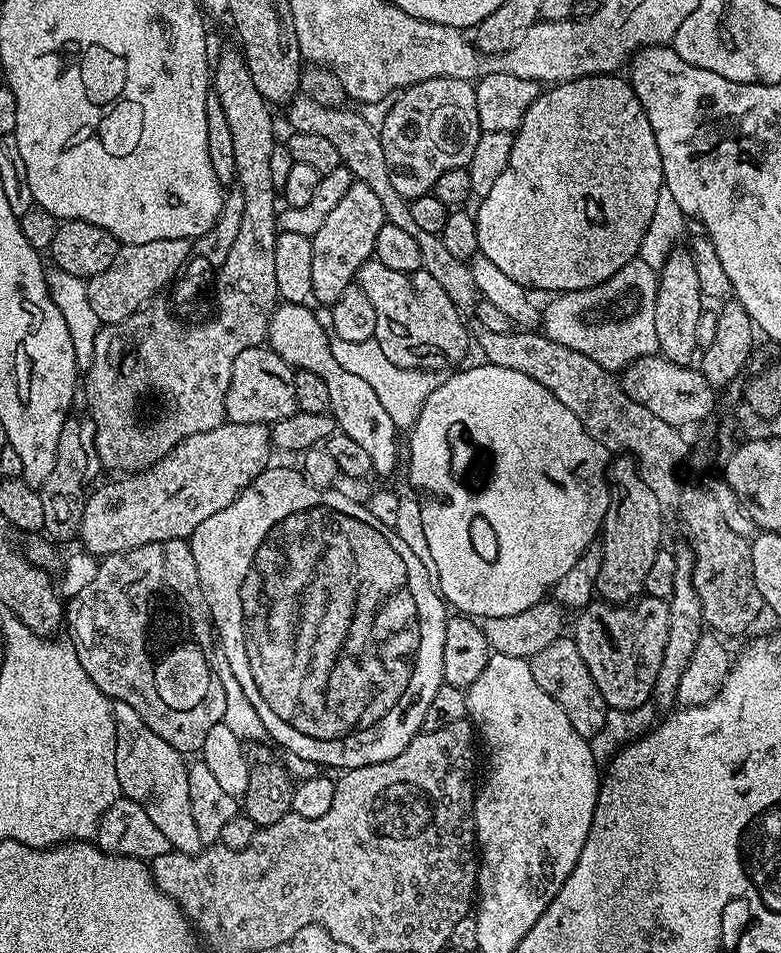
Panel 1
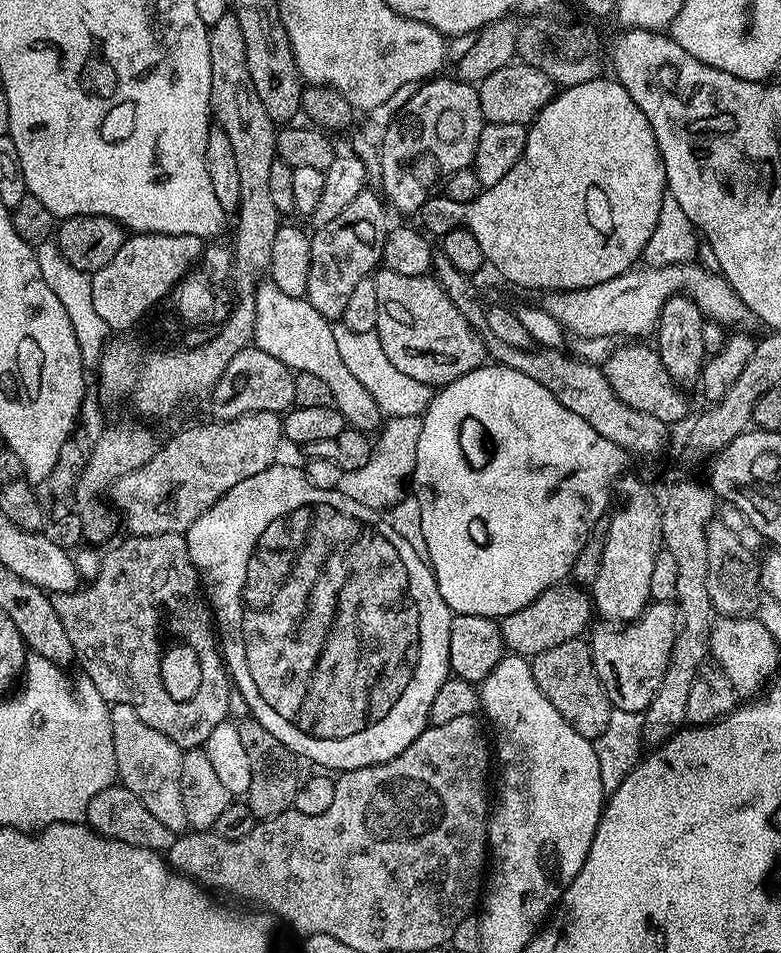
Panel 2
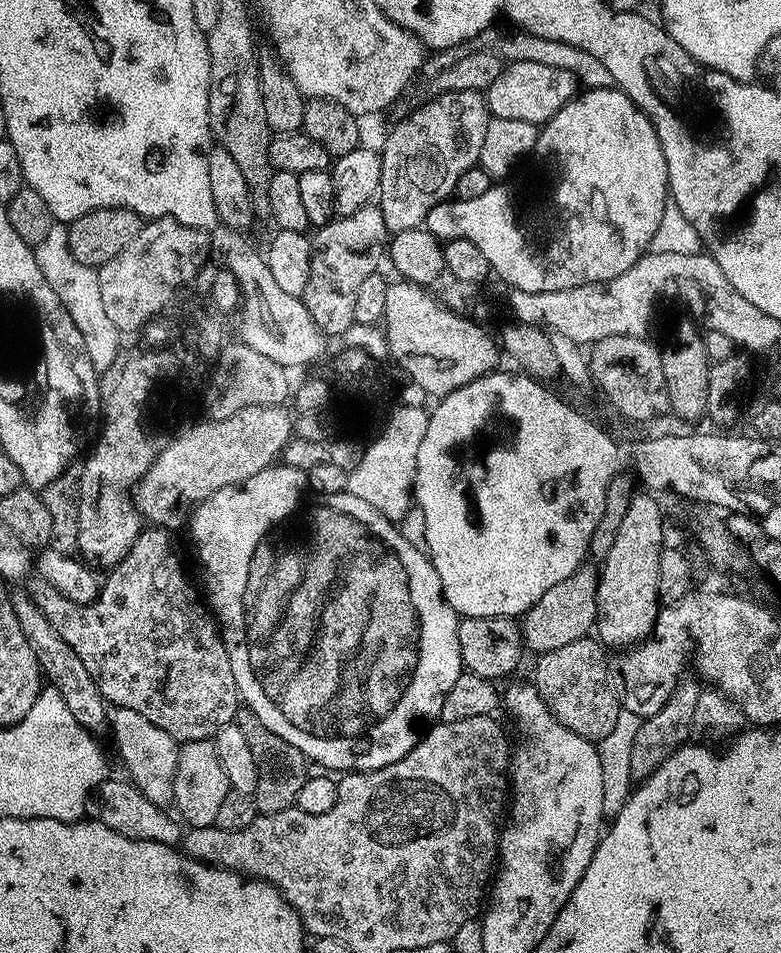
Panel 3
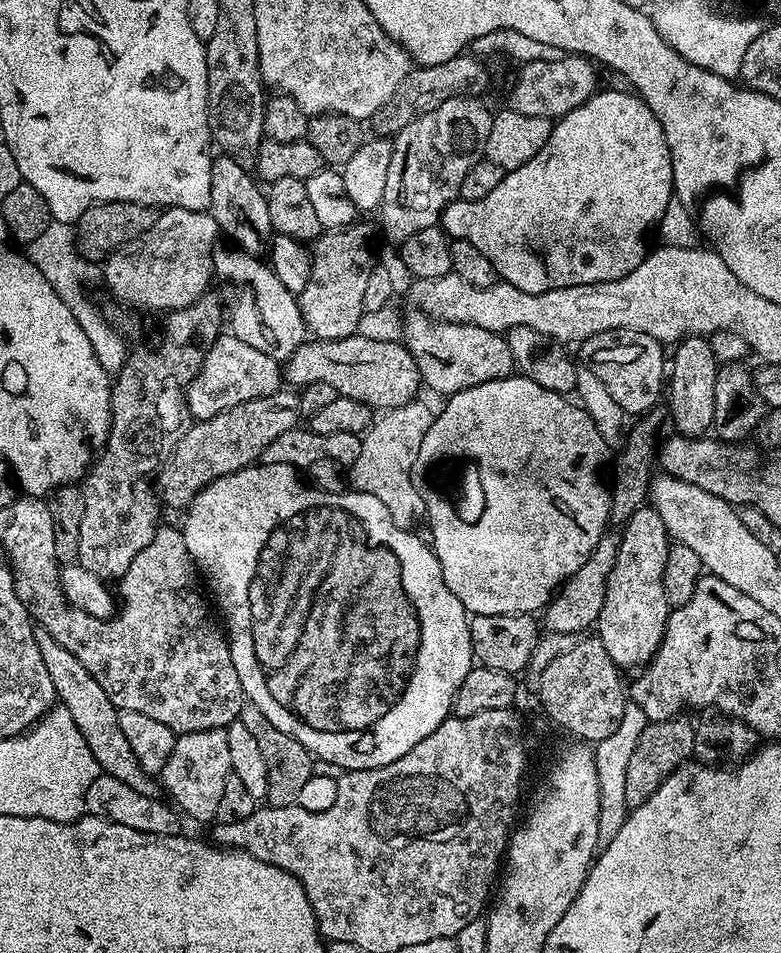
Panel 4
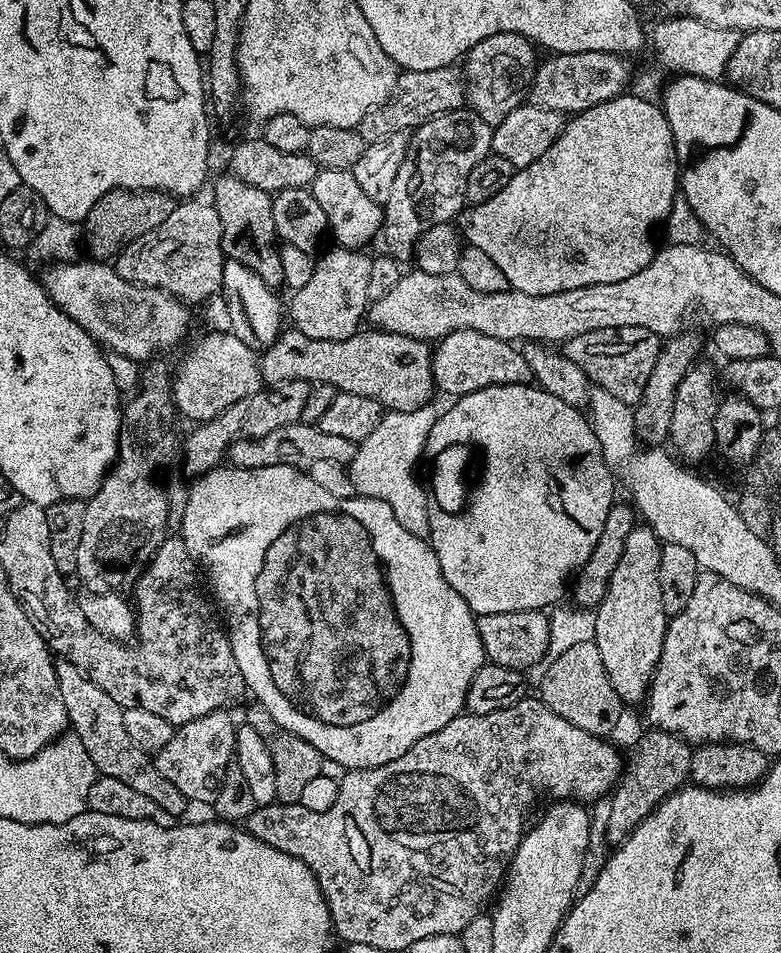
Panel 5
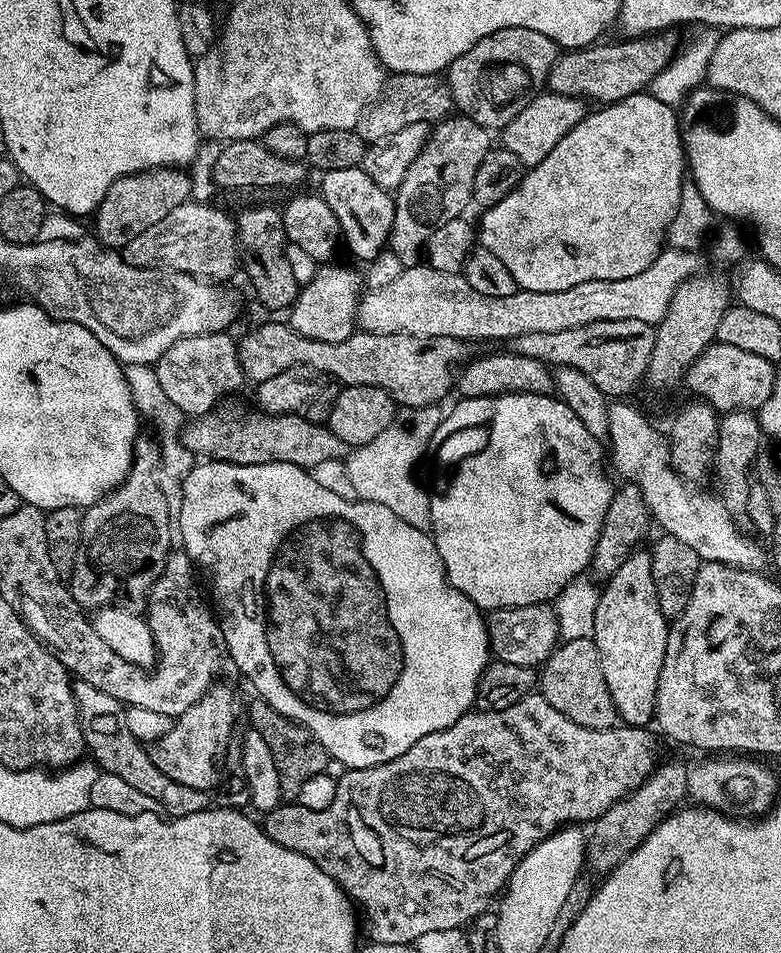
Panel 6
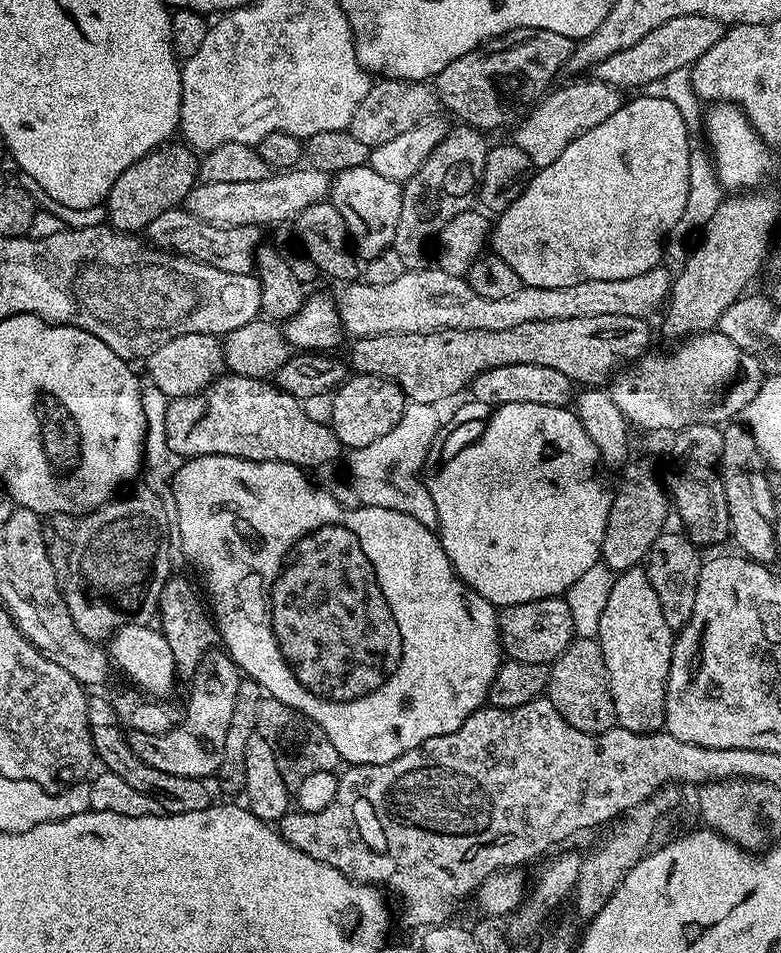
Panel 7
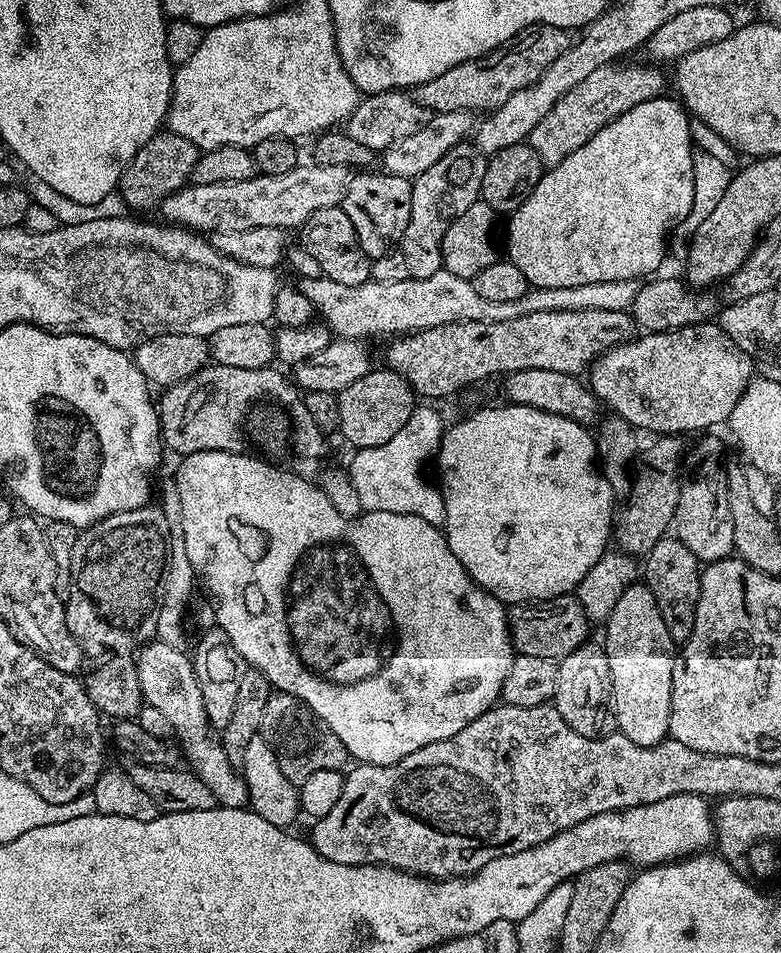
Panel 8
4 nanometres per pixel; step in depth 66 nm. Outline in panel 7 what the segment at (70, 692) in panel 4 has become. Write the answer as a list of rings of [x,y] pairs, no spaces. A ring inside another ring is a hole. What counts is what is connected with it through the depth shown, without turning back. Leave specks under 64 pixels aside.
[[[89,695],[88,721],[92,727],[92,745],[96,751],[97,761],[107,771],[118,774],[118,778],[134,786],[134,790],[142,790],[142,794],[154,798],[161,813],[190,814],[194,810],[206,810],[212,807],[214,797],[204,780],[178,778],[178,774],[165,774],[163,770],[154,770],[154,766],[146,766],[146,762],[142,762],[142,758],[138,758],[134,750],[130,750],[125,729],[122,730],[116,725],[116,708],[106,697]]]

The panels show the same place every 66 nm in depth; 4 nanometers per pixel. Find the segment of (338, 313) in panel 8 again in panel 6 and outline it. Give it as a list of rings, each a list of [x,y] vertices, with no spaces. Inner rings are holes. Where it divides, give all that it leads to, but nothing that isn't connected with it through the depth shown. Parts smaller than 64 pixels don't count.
[[[669,247],[667,250],[660,251],[658,258],[654,258],[654,262],[650,262],[650,266],[646,266],[646,270],[642,270],[642,274],[634,274],[631,278],[578,282],[578,286],[570,286],[570,290],[554,290],[553,292],[525,292],[517,290],[517,292],[510,294],[507,298],[489,298],[487,294],[478,294],[478,290],[474,290],[474,286],[470,286],[470,282],[466,282],[463,274],[446,274],[445,272],[429,268],[427,263],[421,262],[415,264],[412,268],[405,268],[404,272],[398,274],[397,280],[390,286],[385,286],[382,290],[365,291],[356,306],[356,326],[359,331],[369,332],[370,334],[394,334],[397,332],[398,334],[410,334],[411,336],[445,336],[446,338],[454,338],[465,342],[473,342],[472,340],[504,340],[504,342],[511,342],[522,334],[554,334],[554,330],[574,330],[574,326],[586,326],[590,322],[629,320],[630,322],[646,322],[655,326],[659,324],[662,317],[666,314],[666,310],[670,306],[670,302],[674,298],[680,283],[687,277],[695,276],[701,271],[698,256],[695,251],[680,251]]]

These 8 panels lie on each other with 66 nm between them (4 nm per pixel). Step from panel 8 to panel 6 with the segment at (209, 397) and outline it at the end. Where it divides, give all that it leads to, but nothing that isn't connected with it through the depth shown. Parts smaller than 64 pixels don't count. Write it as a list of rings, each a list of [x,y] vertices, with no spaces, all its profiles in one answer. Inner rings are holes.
[[[220,406],[205,416],[189,419],[182,431],[188,449],[200,458],[215,458],[231,464],[258,466],[270,462],[286,462],[299,468],[311,469],[329,458],[344,460],[350,445],[342,442],[323,424],[312,424],[307,415],[270,416],[259,410],[243,412],[240,408]]]

